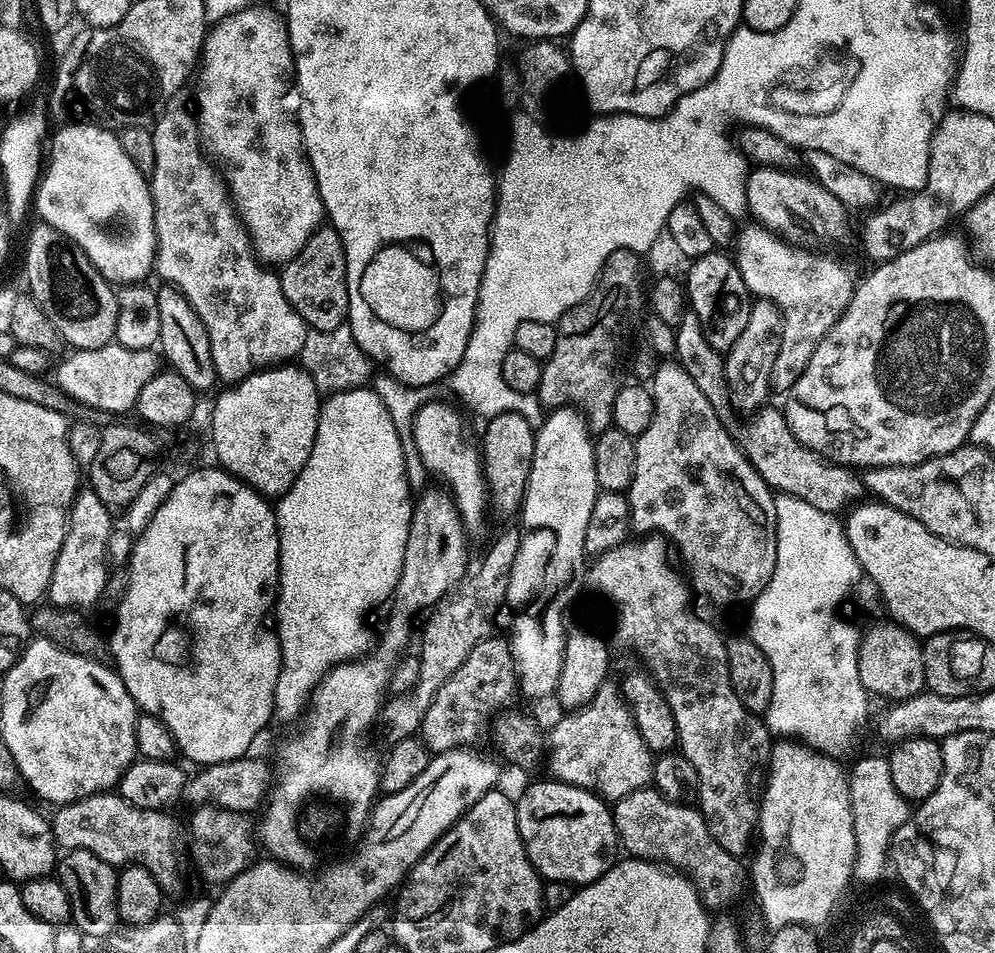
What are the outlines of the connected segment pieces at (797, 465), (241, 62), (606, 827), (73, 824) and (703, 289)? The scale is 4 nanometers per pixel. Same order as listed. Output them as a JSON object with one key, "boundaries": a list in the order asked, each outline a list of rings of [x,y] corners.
{"boundaries":[[[[761,406],[752,412],[746,419],[748,421],[741,426],[740,436],[738,432],[738,443],[744,456],[768,487],[785,496],[802,498],[802,502],[810,502],[810,506],[815,506],[817,510],[833,514],[859,505],[866,496],[863,479],[851,467],[825,460],[820,453],[798,442],[783,411],[779,407],[768,407]]],[[[245,6],[234,13],[230,13],[228,17],[222,18],[209,27],[208,35],[204,38],[202,55],[198,61],[198,75],[194,80],[194,84],[196,82],[196,108],[194,107],[194,115],[196,117],[196,126],[200,130],[200,143],[205,153],[213,161],[220,160],[221,165],[219,164],[219,167],[222,169],[222,180],[230,193],[230,199],[236,209],[236,215],[239,216],[241,224],[244,225],[248,233],[248,238],[252,242],[253,252],[268,266],[276,266],[272,264],[283,266],[288,261],[294,259],[302,250],[302,246],[306,246],[306,242],[312,237],[312,233],[321,227],[326,220],[324,203],[316,185],[316,176],[312,172],[312,164],[308,161],[308,154],[304,150],[304,135],[300,132],[299,123],[293,117],[291,120],[284,113],[283,106],[280,105],[280,99],[283,98],[288,84],[290,88],[290,81],[293,79],[293,76],[294,61],[290,38],[288,37],[287,19],[281,13],[279,16],[272,8],[251,8],[251,6]]],[[[547,779],[530,785],[515,801],[518,834],[522,834],[526,854],[545,881],[561,880],[573,886],[593,884],[617,859],[613,809],[594,792]]],[[[106,791],[98,796],[83,796],[81,800],[76,800],[72,804],[61,804],[55,812],[56,817],[53,815],[50,820],[52,836],[61,849],[90,850],[98,854],[98,858],[113,866],[137,864],[150,870],[150,874],[154,874],[154,878],[164,890],[168,890],[175,882],[176,860],[172,857],[172,839],[176,836],[176,820],[172,816],[167,816],[169,814],[167,811],[158,808],[139,808],[123,796]]],[[[713,250],[702,257],[693,259],[686,273],[686,291],[691,311],[695,312],[700,319],[700,325],[710,342],[710,346],[714,346],[722,354],[727,353],[728,349],[734,346],[734,342],[738,342],[738,334],[742,334],[748,321],[748,309],[750,307],[750,293],[740,269],[736,267],[735,259],[720,250]]]]}

